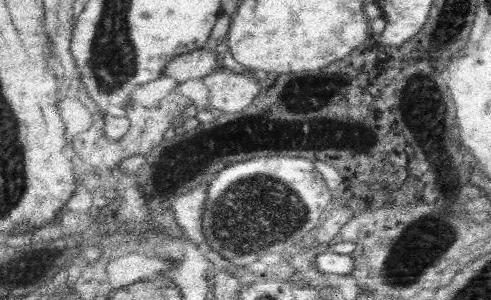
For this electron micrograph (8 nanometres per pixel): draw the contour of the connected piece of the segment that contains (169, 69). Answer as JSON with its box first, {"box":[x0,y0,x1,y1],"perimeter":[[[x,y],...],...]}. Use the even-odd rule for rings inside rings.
{"box":[164,49,221,82],"perimeter":[[[198,49],[173,58],[166,66],[164,76],[171,76],[178,82],[204,78],[221,65],[214,51]]]}

